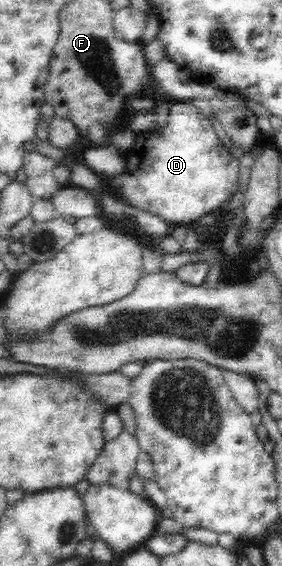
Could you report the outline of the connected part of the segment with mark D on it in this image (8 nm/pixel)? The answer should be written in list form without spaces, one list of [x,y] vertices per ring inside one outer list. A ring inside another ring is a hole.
[[[170,102],[167,109],[170,113],[162,133],[140,133],[140,137],[136,137],[136,143],[122,152],[122,177],[114,177],[110,179],[110,183],[128,204],[157,215],[164,221],[170,221],[170,225],[190,226],[203,215],[225,207],[236,193],[239,162],[230,157],[228,148],[223,147],[213,130],[210,118],[200,114],[200,110],[191,102]]]

